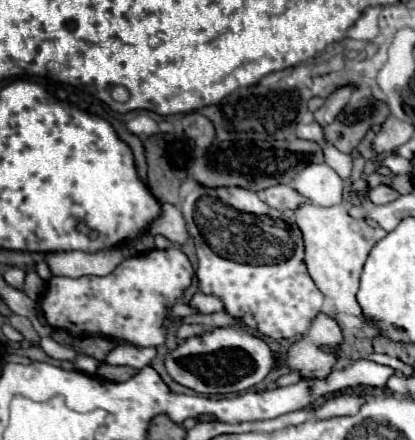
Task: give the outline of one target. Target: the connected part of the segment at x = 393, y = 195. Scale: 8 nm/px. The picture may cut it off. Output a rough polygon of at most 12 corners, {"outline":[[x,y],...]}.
{"outline":[[379,185],[369,193],[375,205],[391,203],[399,193]]}

